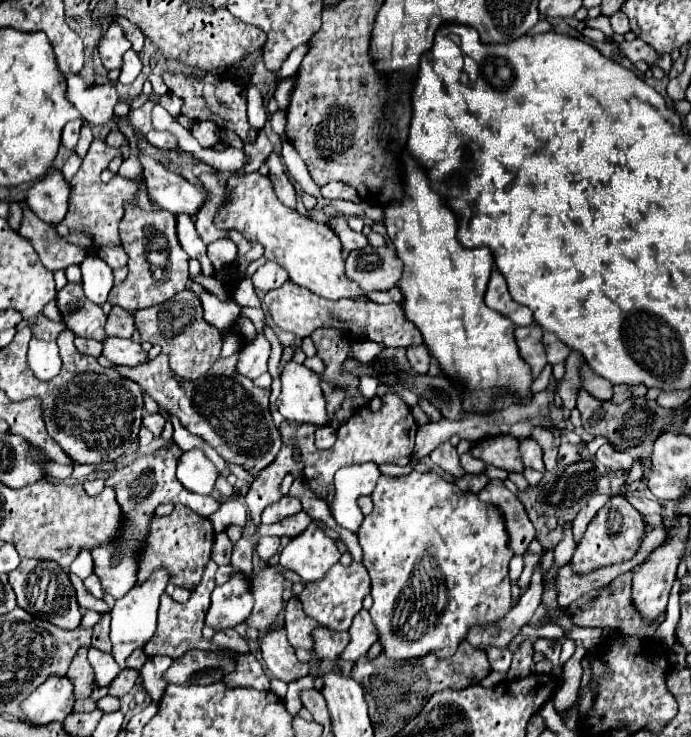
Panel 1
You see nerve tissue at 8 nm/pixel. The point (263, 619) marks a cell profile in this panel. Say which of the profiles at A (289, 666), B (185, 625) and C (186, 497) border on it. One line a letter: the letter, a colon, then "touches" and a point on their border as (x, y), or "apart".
A: touches (271, 626)
B: apart
C: apart

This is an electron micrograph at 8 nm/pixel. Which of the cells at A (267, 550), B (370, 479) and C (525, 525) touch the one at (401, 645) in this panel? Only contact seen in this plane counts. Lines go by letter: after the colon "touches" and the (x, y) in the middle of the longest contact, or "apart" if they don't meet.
A: apart
B: touches (375, 484)
C: touches (501, 519)

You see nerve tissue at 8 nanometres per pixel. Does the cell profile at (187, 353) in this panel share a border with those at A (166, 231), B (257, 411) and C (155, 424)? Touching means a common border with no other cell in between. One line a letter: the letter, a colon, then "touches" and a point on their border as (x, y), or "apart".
A: touches (161, 302)
B: touches (170, 367)
C: apart

